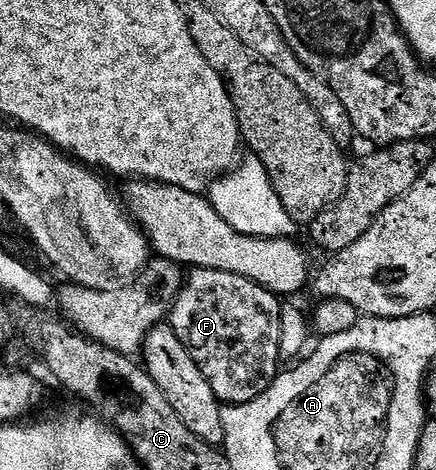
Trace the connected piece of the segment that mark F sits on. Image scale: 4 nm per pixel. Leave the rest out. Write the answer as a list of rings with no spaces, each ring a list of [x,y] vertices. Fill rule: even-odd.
[[[193,269],[185,277],[184,287],[172,305],[170,325],[172,331],[186,344],[186,352],[194,356],[194,364],[206,376],[210,388],[214,388],[214,396],[222,404],[246,404],[275,380],[281,373],[280,357],[280,307],[281,299],[266,288],[246,280],[246,276],[234,276],[234,272],[218,272],[217,270]]]

